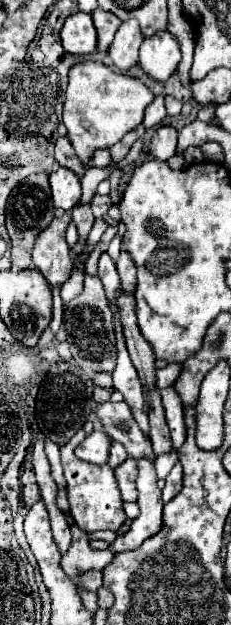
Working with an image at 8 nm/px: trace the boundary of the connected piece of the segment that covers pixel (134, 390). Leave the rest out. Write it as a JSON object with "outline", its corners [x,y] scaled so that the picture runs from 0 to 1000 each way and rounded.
{"outline":[[[511,510],[494,520],[502,520],[502,558],[511,558],[511,581],[502,581],[502,590],[485,594],[494,619],[537,632],[537,642],[563,648],[571,661],[589,664],[606,686],[641,699],[649,677],[641,677],[641,664],[615,661],[615,619],[606,619],[597,600],[589,600],[589,590],[563,578],[563,568],[545,562],[545,549],[537,549],[537,536],[528,536],[528,523],[519,523]]]}

